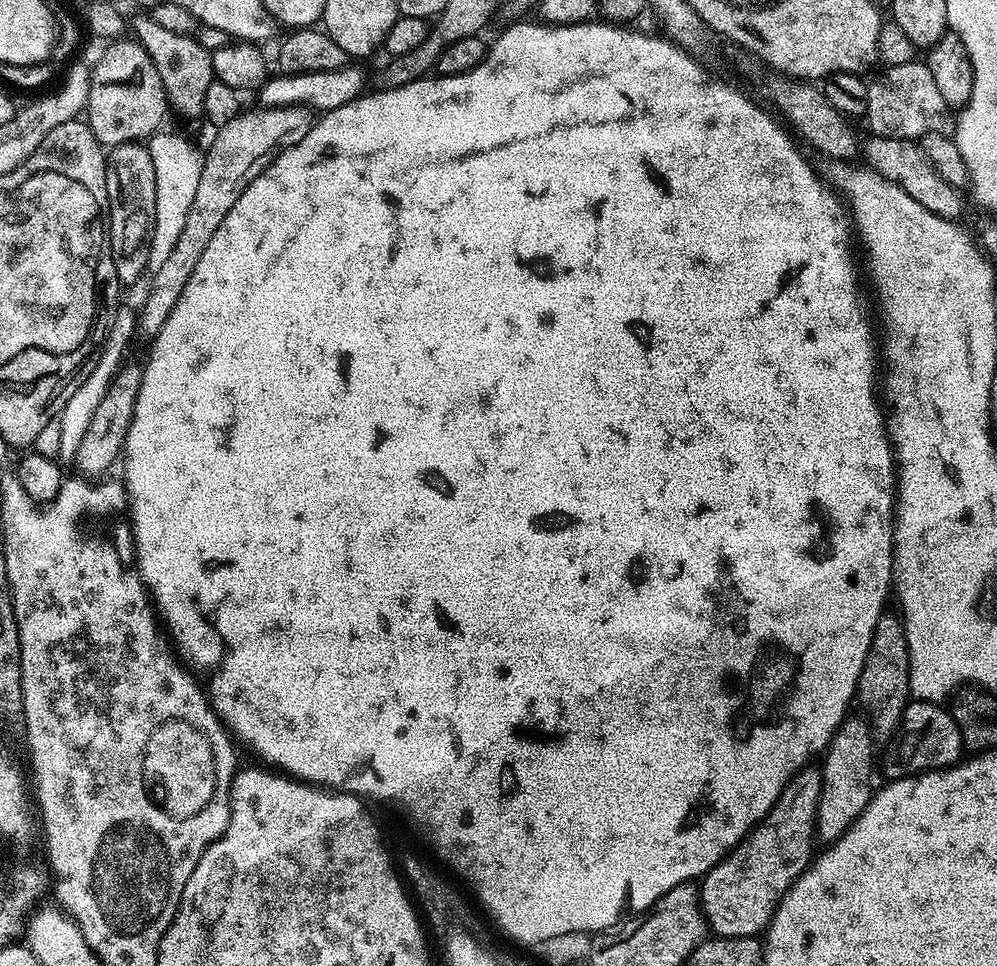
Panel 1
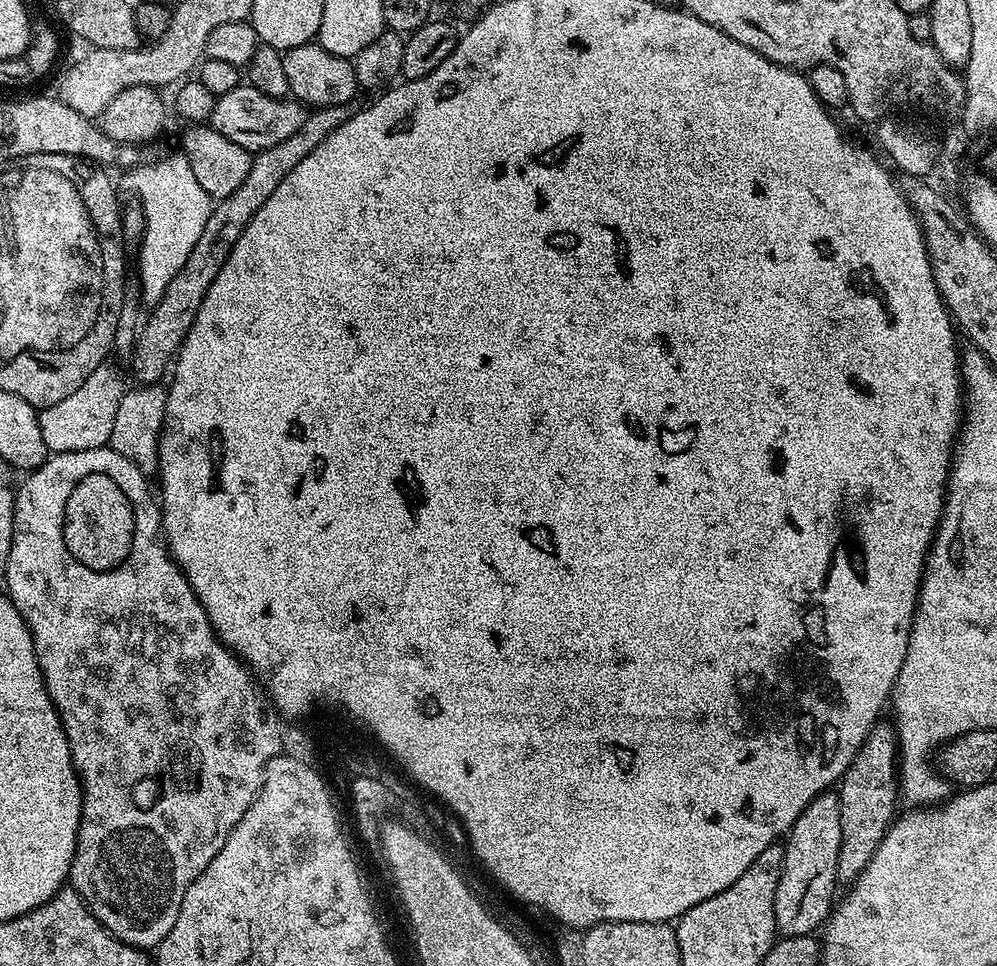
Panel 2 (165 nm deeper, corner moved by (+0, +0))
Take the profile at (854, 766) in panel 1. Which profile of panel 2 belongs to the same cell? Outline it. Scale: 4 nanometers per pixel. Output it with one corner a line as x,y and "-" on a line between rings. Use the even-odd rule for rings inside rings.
829,790
814,798
786,833
782,878
774,896
776,930
781,937
811,936
823,929
833,907
832,891
838,888
838,846
842,846
840,798

